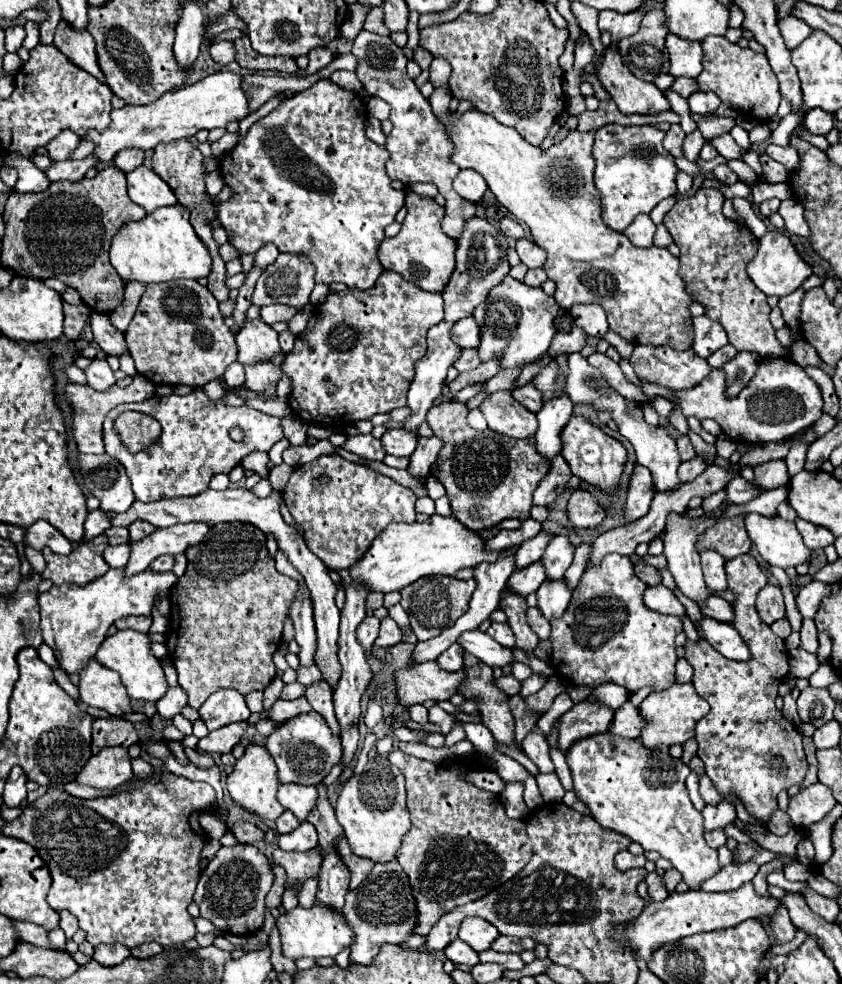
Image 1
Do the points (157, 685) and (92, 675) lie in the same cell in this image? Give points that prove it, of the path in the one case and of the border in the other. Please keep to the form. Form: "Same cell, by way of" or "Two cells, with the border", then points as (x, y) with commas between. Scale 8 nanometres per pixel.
Two cells, with the border (94, 659), (101, 666), (119, 673), (132, 701)

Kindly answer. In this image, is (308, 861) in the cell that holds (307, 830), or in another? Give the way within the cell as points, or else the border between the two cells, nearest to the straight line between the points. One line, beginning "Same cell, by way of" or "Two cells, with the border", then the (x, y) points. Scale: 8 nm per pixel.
Two cells, with the border (278, 847), (281, 850), (286, 850), (287, 852), (308, 852), (309, 850), (314, 850), (318, 847)

